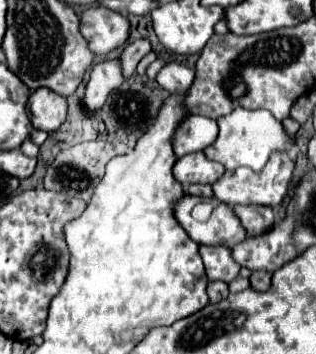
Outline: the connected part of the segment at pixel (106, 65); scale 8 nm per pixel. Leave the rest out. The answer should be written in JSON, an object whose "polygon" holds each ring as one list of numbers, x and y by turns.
{"polygon":[[105,59,93,65,91,71,91,79,87,83,87,91,85,91,85,107,87,109,99,109,105,99,109,97,109,93,113,89,117,89,123,83,123,73,121,73,121,61,117,59]]}

